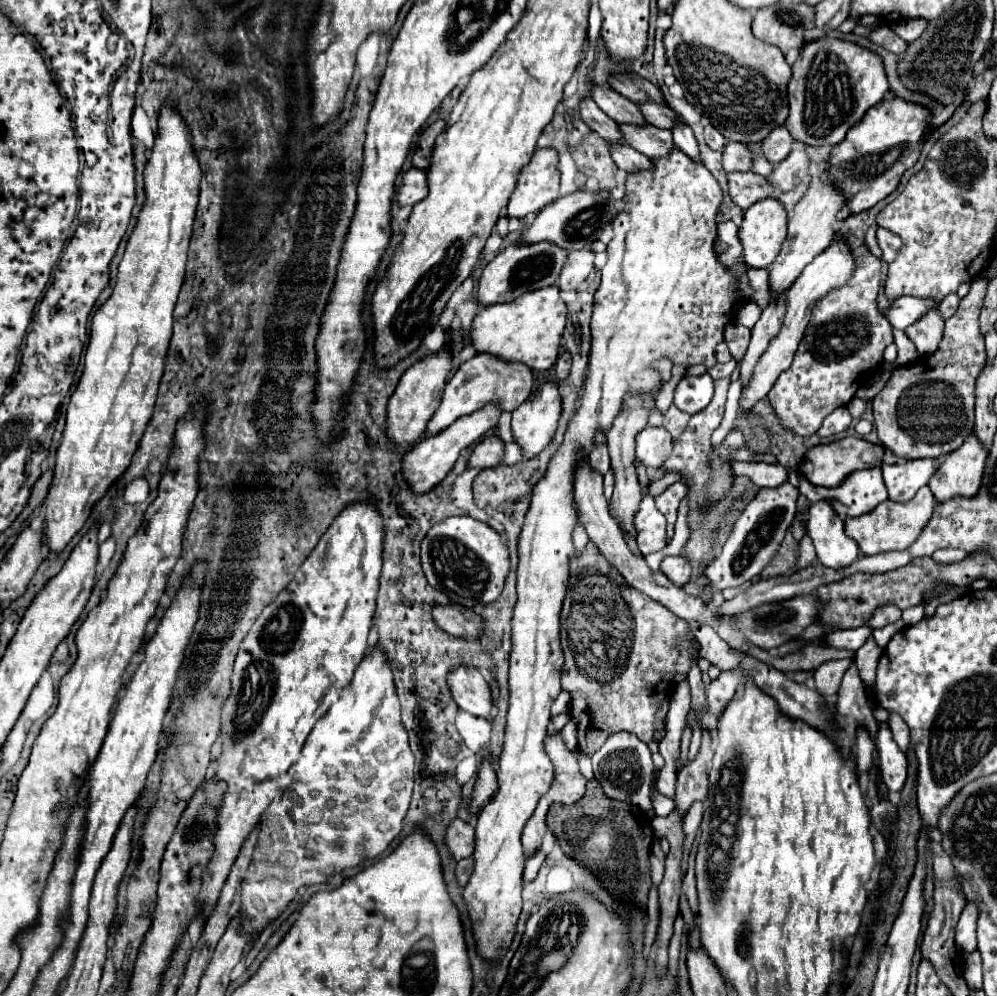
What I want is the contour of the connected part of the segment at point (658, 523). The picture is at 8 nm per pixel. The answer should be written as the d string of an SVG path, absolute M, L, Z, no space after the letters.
M651 495L643 497L633 523L637 529L637 545L643 555L655 553L667 545L667 521L665 515L655 509Z

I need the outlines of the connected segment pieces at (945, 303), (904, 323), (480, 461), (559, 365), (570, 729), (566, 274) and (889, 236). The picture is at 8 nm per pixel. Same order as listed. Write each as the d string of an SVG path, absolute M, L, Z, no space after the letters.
M951 293L944 297L941 305L939 306L943 319L947 320L953 316L958 309L958 295L957 293Z
M901 297L887 311L879 309L879 313L885 315L895 329L907 329L911 323L915 323L915 319L919 319L931 307L933 307L931 299Z
M485 437L473 451L473 455L469 457L469 467L495 467L503 461L505 455L505 443L497 437Z
M561 353L557 363L555 363L555 371L557 371L557 379L565 379L571 371L571 355L569 353Z
M569 721L563 727L563 735L565 735L565 743L567 743L569 751L573 751L577 747L577 725L575 725L575 721Z
M591 249L569 251L567 263L559 275L559 289L571 291L571 289L577 289L583 281L587 281L595 271L593 259L595 259L595 253Z
M883 227L877 229L877 243L883 251L883 261L887 261L887 263L891 263L901 249L899 235L895 235L895 233L891 233L889 229L883 229Z

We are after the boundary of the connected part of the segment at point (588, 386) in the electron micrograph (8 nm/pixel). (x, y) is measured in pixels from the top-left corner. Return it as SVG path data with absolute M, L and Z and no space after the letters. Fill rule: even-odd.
M677 149L671 151L671 155L667 155L667 157L663 157L663 159L657 159L657 161L653 161L653 163L655 163L655 167L653 167L651 171L643 171L643 173L637 173L637 175L629 175L629 177L627 177L627 183L625 183L627 193L625 193L625 197L623 197L623 209L621 209L621 213L613 219L613 239L611 239L609 245L607 245L607 255L609 255L609 259L607 259L605 267L601 269L601 275L603 275L603 277L601 277L601 285L599 285L599 289L597 289L597 293L595 293L595 309L593 309L593 317L591 317L591 351L589 351L589 365L587 365L587 379L585 379L585 385L583 385L583 395L581 395L581 399L579 399L579 405L577 405L575 415L573 415L571 421L569 421L569 427L567 427L567 433L565 433L565 439L563 439L561 447L559 447L557 453L551 457L545 475L543 475L543 477L535 483L535 487L533 487L533 493L531 493L533 503L529 505L529 511L527 511L527 515L525 515L525 523L523 523L523 529L521 529L521 535L519 535L519 539L517 539L517 557L519 557L519 565L517 565L517 603L515 603L513 621L511 621L511 627L513 627L513 637L511 637L513 647L511 647L511 653L509 653L509 709L507 709L505 743L503 743L503 751L501 751L501 755L499 755L499 771L497 771L499 789L497 789L497 793L483 805L483 811L477 815L477 823L475 823L475 853L473 853L473 857L475 857L475 871L473 871L469 883L465 885L465 891L463 891L463 897L465 897L465 903L467 903L469 915L471 915L471 919L473 919L475 941L477 941L479 953L481 953L485 959L497 959L497 957L501 957L501 955L507 951L507 947L509 947L509 943L511 943L511 939L513 939L515 923L517 923L519 913L521 913L521 889L523 889L523 869L525 869L525 853L523 853L523 845L521 845L521 833L523 833L525 823L527 823L529 817L533 815L533 811L535 811L535 807L537 807L537 801L545 795L545 791L547 791L547 789L553 785L553 781L555 781L555 769L553 769L553 763L551 763L549 755L545 753L545 743L543 743L543 741L545 741L545 737L547 737L547 723L549 723L549 717L551 717L551 705L553 705L553 701L557 699L557 695L561 693L559 675L561 675L561 667L563 667L563 649L561 649L561 639L559 639L559 619L561 619L561 607L563 607L563 599L565 599L565 591L567 591L567 583L569 583L569 565L571 565L571 559L575 557L575 547L573 547L573 541L571 541L571 533L573 533L573 527L577 525L577 509L575 509L575 499L573 499L573 475L575 475L575 467L579 465L577 461L581 461L585 455L589 455L589 453L595 449L595 435L597 435L597 431L603 431L603 433L609 431L609 427L613 425L613 419L623 411L623 407L625 407L625 397L627 397L627 395L635 395L635 397L657 397L657 393L661 391L661 385L663 385L663 379L661 379L659 371L653 367L657 361L667 359L667 361L671 361L673 365L705 365L707 369L711 369L711 367L717 363L715 347L717 347L719 343L723 343L723 331L725 331L727 323L731 323L731 319L733 319L733 315L735 315L737 303L739 303L741 299L745 299L745 301L753 299L753 287L751 287L749 277L747 277L749 265L745 265L745 263L741 261L741 263L737 265L737 269L731 269L731 267L723 265L723 263L719 261L719 255L715 253L715 239L717 239L717 221L715 221L715 217L717 217L719 207L721 207L721 201L723 201L723 191L721 191L717 179L713 179L713 175L711 175L701 163L693 163L687 155L681 155L681 151L677 151Z

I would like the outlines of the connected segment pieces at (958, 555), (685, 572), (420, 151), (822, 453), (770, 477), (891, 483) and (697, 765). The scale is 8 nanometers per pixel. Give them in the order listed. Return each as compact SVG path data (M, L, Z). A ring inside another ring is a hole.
M943 549L943 551L935 551L931 557L937 563L957 563L961 559L965 559L965 551L957 551L957 549Z
M677 555L677 557L665 557L665 559L661 561L661 571L663 571L673 583L683 585L683 583L689 581L693 567L691 567L691 563L689 563L689 559L687 559L685 555Z
M439 119L439 121L431 123L423 131L423 135L419 139L419 145L415 149L415 155L413 155L413 167L419 167L419 169L427 169L429 167L429 163L431 163L431 151L433 151L433 145L435 145L435 137L445 129L445 125L447 123L443 119Z
M845 437L839 441L833 441L829 445L817 445L813 447L803 463L799 465L799 471L813 483L813 485L821 485L821 487L837 487L849 473L859 471L859 469L871 469L871 467L881 467L883 465L883 455L885 455L885 447L883 445L873 445L865 439L857 439L857 437Z
M735 460L732 469L736 476L751 477L757 487L775 487L785 481L787 471L783 465L769 465L769 463L747 463Z
M915 459L899 465L883 465L889 499L909 501L937 473L941 459Z
M703 729L703 741L701 741L699 753L677 775L675 805L681 811L689 811L693 801L707 799L707 767L711 763L711 757L713 757L713 735L711 735L711 731Z

